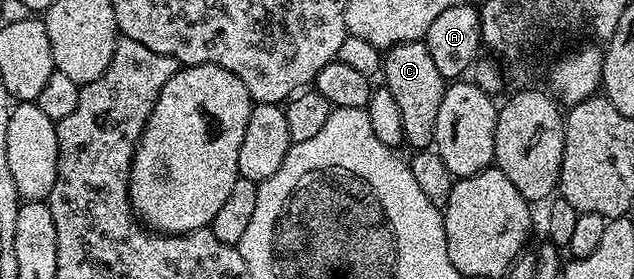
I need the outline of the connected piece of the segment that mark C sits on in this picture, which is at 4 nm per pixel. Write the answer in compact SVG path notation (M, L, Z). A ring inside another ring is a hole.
M415 40L414 42L406 42L405 44L396 44L394 47L387 49L382 56L382 80L383 87L390 90L390 94L394 94L394 102L398 102L398 110L402 113L402 130L404 131L405 141L410 145L413 144L413 149L428 150L433 147L432 139L434 138L434 122L438 122L438 106L442 103L442 94L446 87L446 81L442 74L438 74L438 69L434 67L434 61L430 59L430 50L424 45L423 40Z

